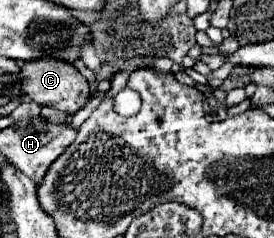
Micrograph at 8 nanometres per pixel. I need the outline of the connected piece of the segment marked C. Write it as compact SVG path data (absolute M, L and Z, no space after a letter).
M36 58L36 62L18 62L18 64L22 76L22 90L36 104L50 104L68 114L74 114L78 108L86 104L90 96L90 84L70 62L56 58Z

